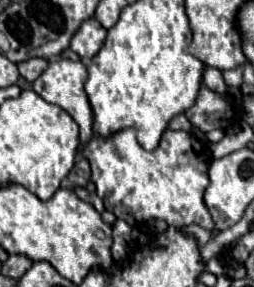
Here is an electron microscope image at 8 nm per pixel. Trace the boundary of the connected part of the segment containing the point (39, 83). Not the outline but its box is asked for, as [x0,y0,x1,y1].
[33,59,93,141]

